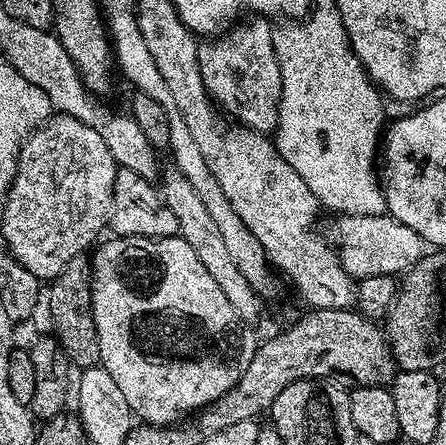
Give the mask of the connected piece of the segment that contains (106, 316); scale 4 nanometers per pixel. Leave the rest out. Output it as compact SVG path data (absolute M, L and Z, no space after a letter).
M179 234L158 240L150 236L113 236L108 239L102 239L91 252L91 310L95 318L95 334L99 334L100 367L105 368L107 374L111 374L112 380L119 385L123 398L127 398L127 406L138 421L158 426L176 425L188 412L200 413L202 408L214 404L220 396L227 394L227 390L240 382L241 375L247 370L247 366L251 366L253 355L257 353L258 337L253 337L253 332L249 329L252 327L241 319L235 306L227 302L227 294L219 290L219 282L215 282L215 278L207 274L207 269L203 267L203 262L199 262L195 250L191 250L191 246L187 246L187 242Z

